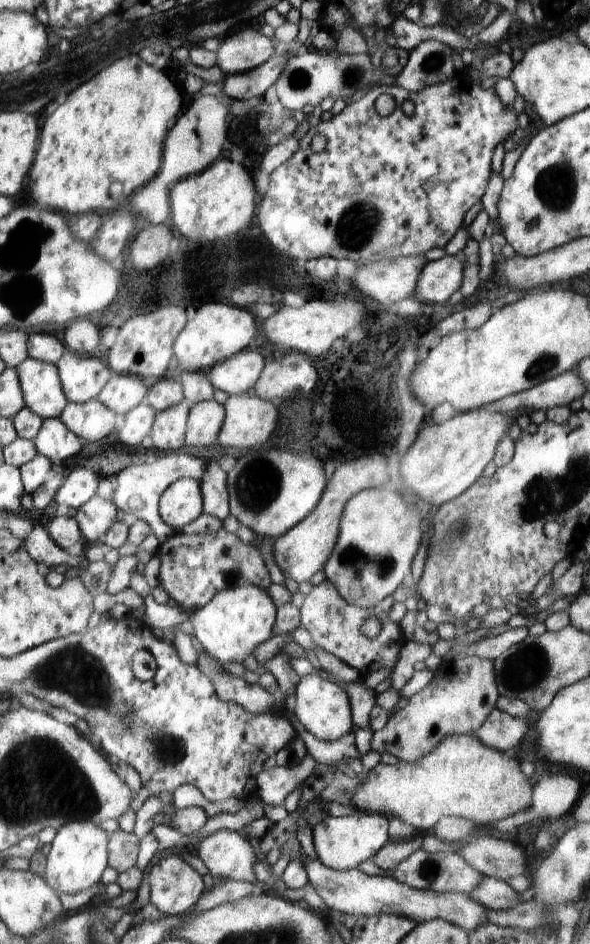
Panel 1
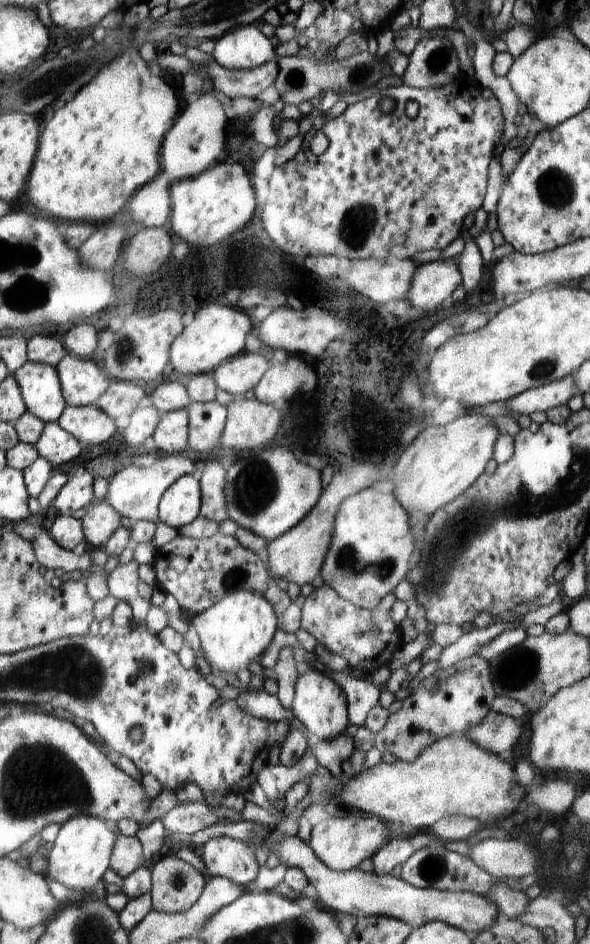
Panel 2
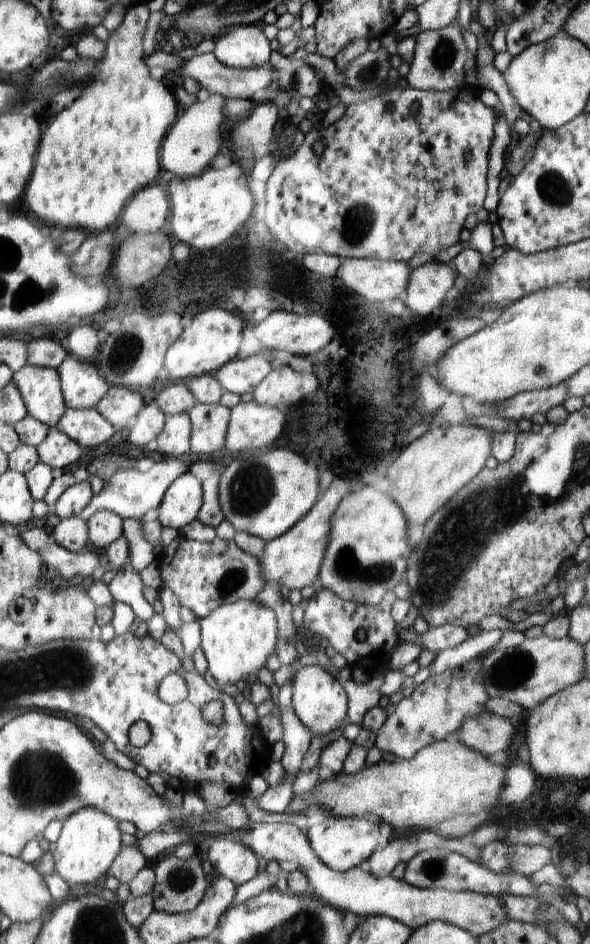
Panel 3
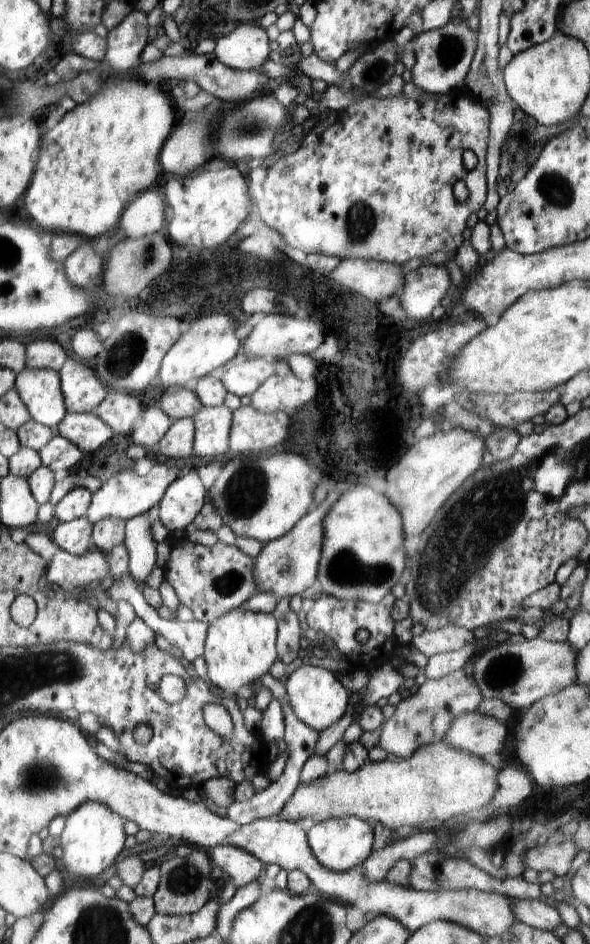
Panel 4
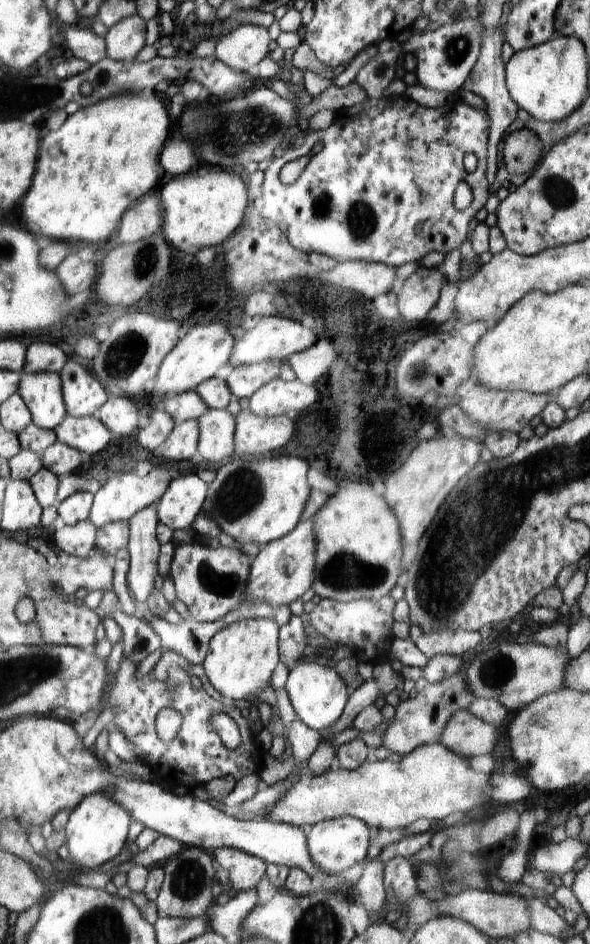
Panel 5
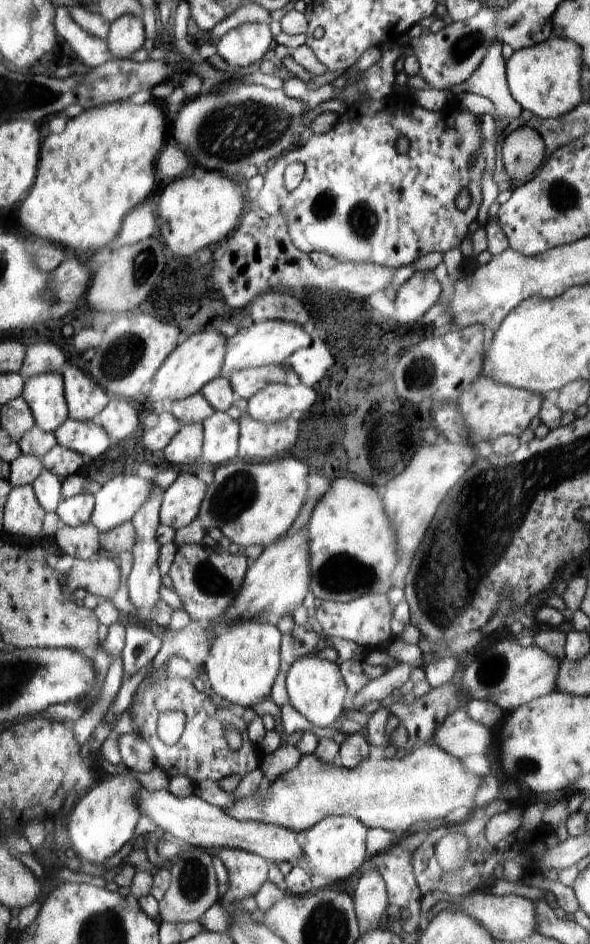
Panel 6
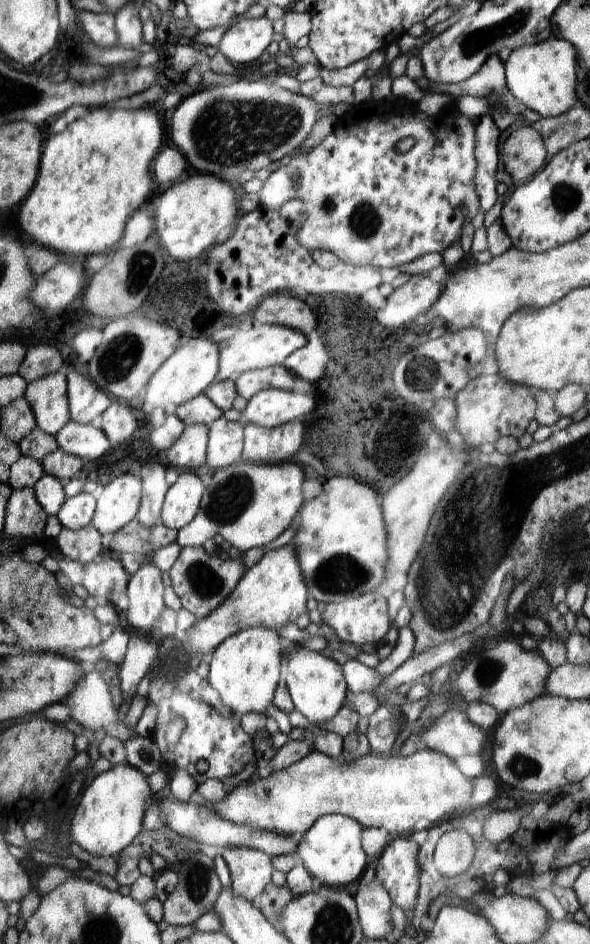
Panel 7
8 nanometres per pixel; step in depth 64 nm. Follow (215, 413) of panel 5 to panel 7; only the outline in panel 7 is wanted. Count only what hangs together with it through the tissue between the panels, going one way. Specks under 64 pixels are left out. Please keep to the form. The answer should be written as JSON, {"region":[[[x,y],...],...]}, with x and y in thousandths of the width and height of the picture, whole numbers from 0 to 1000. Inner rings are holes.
{"region":[[[373,443],[356,452],[354,494],[368,499],[407,490],[412,470],[412,449],[407,446],[390,447],[386,443]]]}

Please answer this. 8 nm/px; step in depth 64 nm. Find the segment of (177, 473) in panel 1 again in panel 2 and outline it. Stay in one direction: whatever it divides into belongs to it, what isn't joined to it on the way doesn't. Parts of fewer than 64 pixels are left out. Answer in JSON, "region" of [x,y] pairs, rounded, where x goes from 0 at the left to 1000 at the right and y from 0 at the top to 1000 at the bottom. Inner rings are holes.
{"region":[[[292,480],[292,483],[281,483],[275,487],[264,489],[264,494],[254,496],[234,496],[234,494],[220,494],[214,498],[207,498],[197,506],[193,506],[193,515],[190,515],[186,523],[176,531],[188,533],[200,542],[207,542],[210,547],[220,548],[224,552],[256,552],[266,556],[264,578],[266,582],[281,579],[288,574],[293,574],[308,565],[305,561],[288,558],[273,550],[273,533],[281,521],[288,520],[295,513],[312,506],[324,504],[332,500],[334,488],[315,485],[305,480]]]}

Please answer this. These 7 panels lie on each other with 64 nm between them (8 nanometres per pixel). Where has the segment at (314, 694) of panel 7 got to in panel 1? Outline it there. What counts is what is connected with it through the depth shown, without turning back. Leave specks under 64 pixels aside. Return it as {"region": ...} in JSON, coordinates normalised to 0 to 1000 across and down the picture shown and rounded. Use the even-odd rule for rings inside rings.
{"region":[[[519,715],[507,719],[492,750],[505,765],[529,780],[549,786],[569,786],[573,782],[586,780],[597,773],[597,758],[593,758],[597,750],[586,729],[561,720],[546,720],[539,715]]]}

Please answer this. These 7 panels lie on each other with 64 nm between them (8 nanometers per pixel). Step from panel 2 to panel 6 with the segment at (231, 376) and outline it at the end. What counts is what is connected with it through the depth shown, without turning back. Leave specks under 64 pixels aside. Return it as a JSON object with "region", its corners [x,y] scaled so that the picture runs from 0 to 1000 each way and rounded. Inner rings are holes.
{"region":[[[468,386],[439,388],[437,390],[415,390],[397,394],[390,405],[393,405],[400,421],[420,424],[437,414],[454,410],[456,407],[481,407],[481,392]]]}

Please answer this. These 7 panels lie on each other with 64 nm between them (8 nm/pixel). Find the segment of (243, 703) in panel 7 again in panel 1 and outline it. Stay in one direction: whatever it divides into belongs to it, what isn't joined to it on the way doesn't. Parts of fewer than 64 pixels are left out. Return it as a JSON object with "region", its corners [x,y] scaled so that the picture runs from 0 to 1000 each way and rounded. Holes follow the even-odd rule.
{"region":[[[412,618],[410,621],[373,627],[353,642],[334,646],[324,659],[339,680],[371,704],[386,701],[410,703],[417,695],[461,676],[461,663],[468,657],[468,641],[456,628],[436,621]]]}

